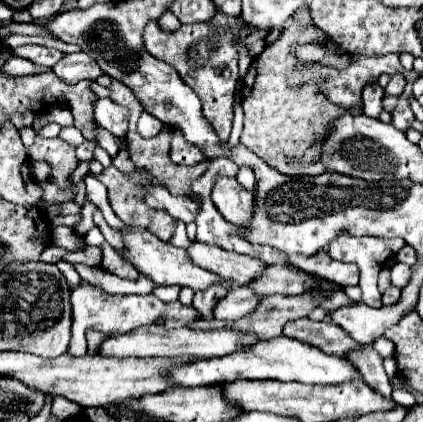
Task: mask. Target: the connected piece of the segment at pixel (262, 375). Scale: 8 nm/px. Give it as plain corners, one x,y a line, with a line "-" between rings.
275,337
263,343
257,343
251,349
241,349
225,357
213,357
207,361
197,361
189,363
183,367
177,367
171,371
171,377
177,385
185,387
197,387
197,385
223,385
223,383
233,383
237,379
277,379
277,381
299,381
299,383
345,383
351,379
359,377
359,371
349,363
345,357
337,355
327,355
321,349
301,343
297,339
289,337

